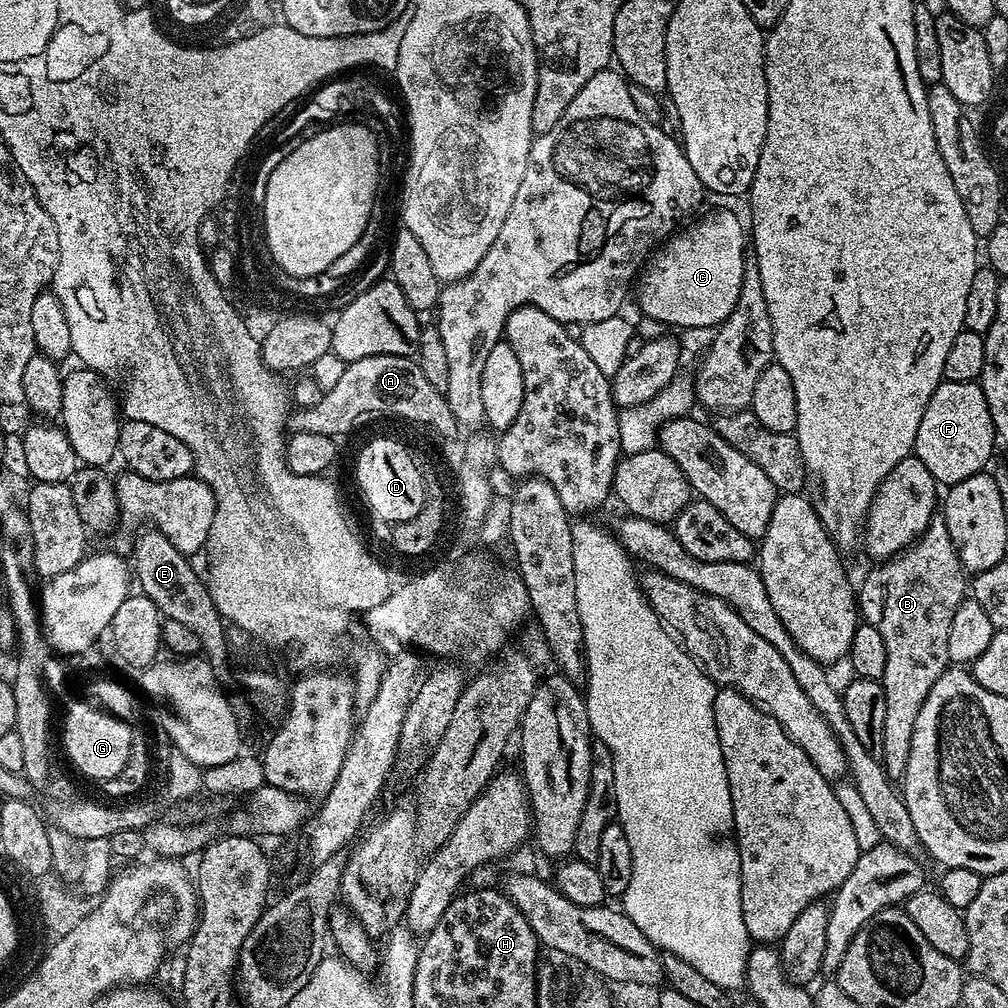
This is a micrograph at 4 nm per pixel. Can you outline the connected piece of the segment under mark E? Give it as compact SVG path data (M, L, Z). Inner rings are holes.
M145 527L145 532L136 540L132 548L131 563L134 565L134 580L139 591L147 595L157 604L164 620L182 622L182 626L198 634L200 652L213 668L223 670L228 664L229 635L226 633L226 622L214 606L214 598L210 594L207 583L192 569L193 561L183 556L157 528Z

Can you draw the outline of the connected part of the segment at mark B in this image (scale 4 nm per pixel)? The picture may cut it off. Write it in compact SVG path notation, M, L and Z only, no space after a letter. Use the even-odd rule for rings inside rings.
M933 518L928 529L917 536L908 547L887 560L877 563L868 572L868 577L858 584L858 612L863 623L874 626L886 642L886 670L884 671L884 693L886 694L886 715L882 733L882 754L879 759L893 778L903 777L906 762L910 762L910 738L914 738L914 722L918 722L918 710L930 694L934 682L950 667L948 643L950 622L954 622L954 610L966 599L970 580L956 553L943 518Z

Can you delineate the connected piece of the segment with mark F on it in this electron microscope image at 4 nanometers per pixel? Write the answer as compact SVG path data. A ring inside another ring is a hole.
M944 380L934 390L926 414L922 414L914 455L930 470L937 485L951 486L985 471L992 460L992 447L997 444L990 406L986 406L986 394L979 383Z

